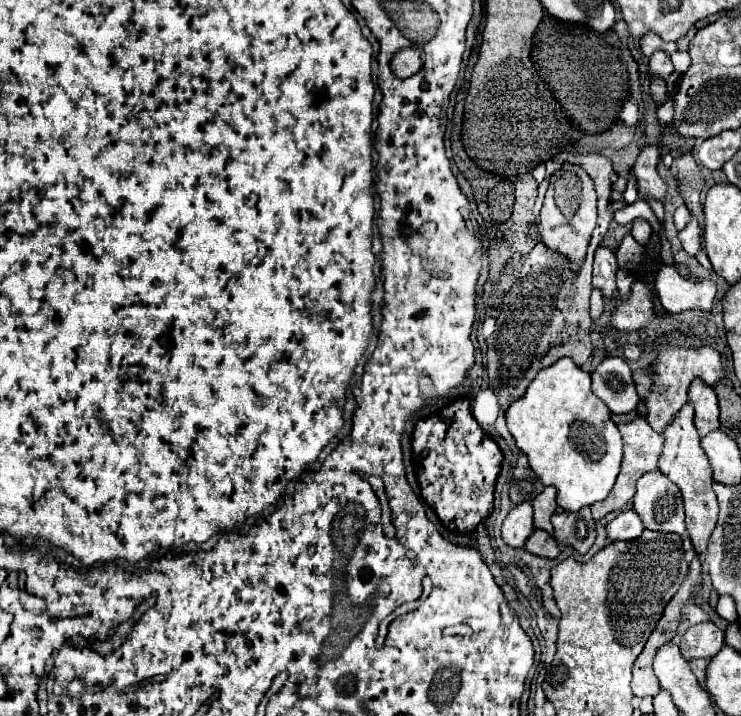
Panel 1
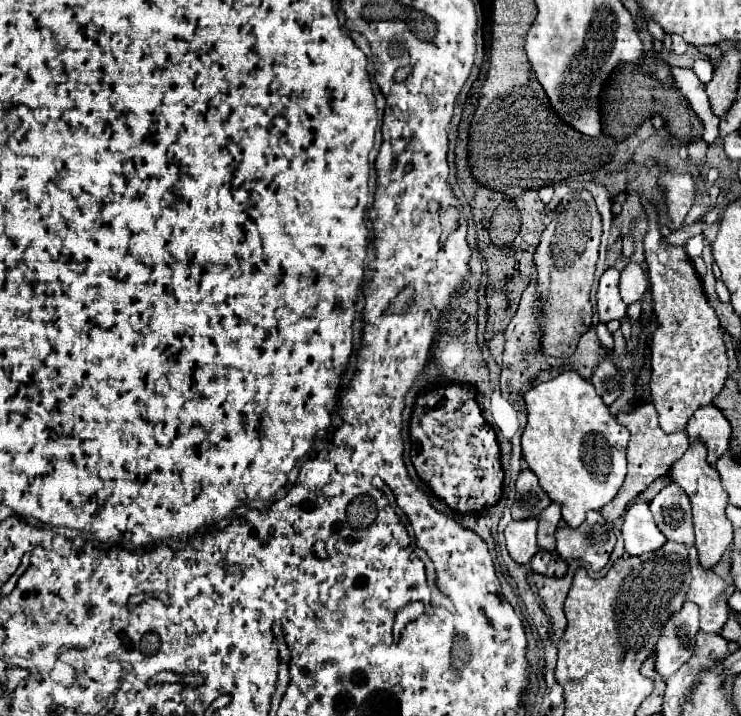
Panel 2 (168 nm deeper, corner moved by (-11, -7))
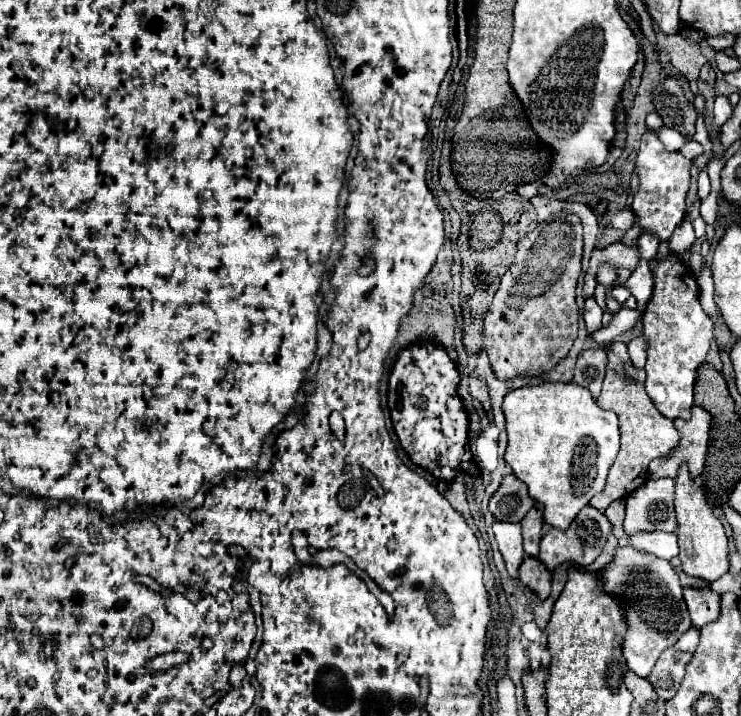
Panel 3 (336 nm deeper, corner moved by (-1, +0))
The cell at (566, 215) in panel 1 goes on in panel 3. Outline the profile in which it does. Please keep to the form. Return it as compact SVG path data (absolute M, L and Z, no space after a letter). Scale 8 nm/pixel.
M561 210L561 216L551 216L547 222L541 222L531 234L519 242L517 258L511 268L501 278L501 286L491 302L491 308L485 316L485 352L489 354L493 372L497 378L515 378L519 374L539 376L549 372L565 354L577 338L577 320L579 310L575 302L577 278L581 274L581 256L583 256L583 226L581 220L569 212Z

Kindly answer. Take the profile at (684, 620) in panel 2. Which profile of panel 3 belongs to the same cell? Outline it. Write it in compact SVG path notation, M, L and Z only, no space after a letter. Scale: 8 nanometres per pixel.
M619 546L613 562L601 570L601 578L603 590L621 596L627 604L625 616L629 630L623 640L623 656L627 660L627 666L631 672L647 676L655 666L657 658L669 646L673 646L679 636L691 626L679 576L667 560L633 550L631 546Z

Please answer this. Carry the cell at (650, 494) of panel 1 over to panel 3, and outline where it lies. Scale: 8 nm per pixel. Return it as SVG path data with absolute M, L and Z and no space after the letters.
M671 478L647 480L627 498L625 532L675 532L675 482Z

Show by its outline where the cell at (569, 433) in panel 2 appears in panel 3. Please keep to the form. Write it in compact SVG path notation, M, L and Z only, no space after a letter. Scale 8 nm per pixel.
M541 382L537 386L523 386L511 390L503 400L503 414L507 420L509 446L505 462L513 468L513 474L527 484L529 494L545 506L543 518L547 524L567 530L577 512L589 504L589 500L605 488L609 466L617 458L619 450L619 422L617 414L597 406L589 390L573 382Z

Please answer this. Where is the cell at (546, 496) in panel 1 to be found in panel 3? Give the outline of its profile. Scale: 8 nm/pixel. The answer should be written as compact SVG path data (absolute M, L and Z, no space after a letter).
M539 502L525 514L525 518L521 520L521 526L523 526L525 552L529 556L537 556L539 554L539 540L543 534L543 510L541 510Z

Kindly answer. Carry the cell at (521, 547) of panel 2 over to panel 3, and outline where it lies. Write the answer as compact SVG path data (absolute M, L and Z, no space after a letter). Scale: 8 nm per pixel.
M493 522L493 532L495 532L495 540L497 546L503 554L507 572L511 578L517 578L517 568L521 566L525 552L523 552L523 544L521 544L521 526L519 524L511 524L511 522Z

